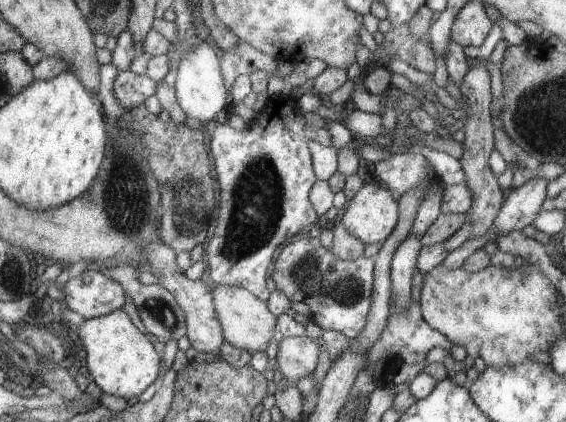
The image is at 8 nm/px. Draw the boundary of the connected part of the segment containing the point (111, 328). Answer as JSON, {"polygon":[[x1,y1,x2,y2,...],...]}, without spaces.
{"polygon":[[123,309,103,318,85,319,78,327,79,337,87,354,90,379,103,390,103,393,128,401,131,397,143,393,157,380,161,355,153,349,153,343,145,333,139,331,139,327,140,325]]}

